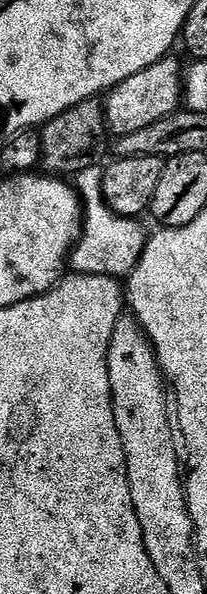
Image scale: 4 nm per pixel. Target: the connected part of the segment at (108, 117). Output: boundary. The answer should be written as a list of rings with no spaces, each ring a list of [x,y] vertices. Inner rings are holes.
[[[174,55],[164,56],[154,65],[113,87],[103,104],[103,120],[107,132],[115,138],[144,129],[178,109],[182,95],[182,66]]]

